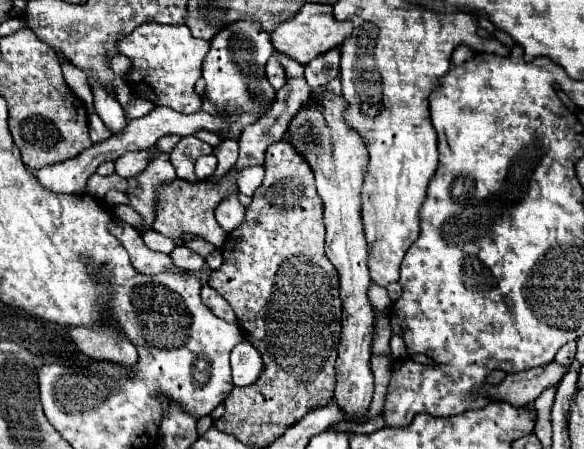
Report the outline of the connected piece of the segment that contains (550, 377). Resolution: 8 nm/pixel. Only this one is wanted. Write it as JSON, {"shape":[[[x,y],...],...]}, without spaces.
{"shape":[[[548,362],[546,366],[538,366],[532,370],[508,374],[500,386],[484,386],[484,390],[500,402],[508,402],[512,406],[528,406],[532,404],[546,388],[558,386],[560,378],[568,372],[568,366]]]}

